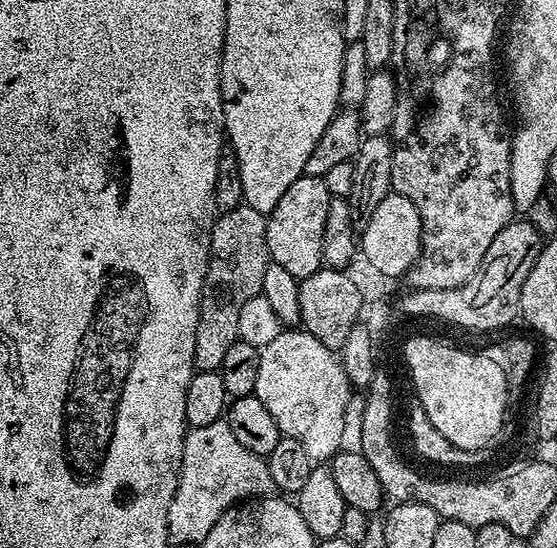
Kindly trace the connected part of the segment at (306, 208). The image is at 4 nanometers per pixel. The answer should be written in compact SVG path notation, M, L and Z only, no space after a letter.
M303 174L279 197L279 205L268 212L265 224L270 260L283 265L298 281L311 277L323 266L323 229L327 225L330 198L322 176Z

